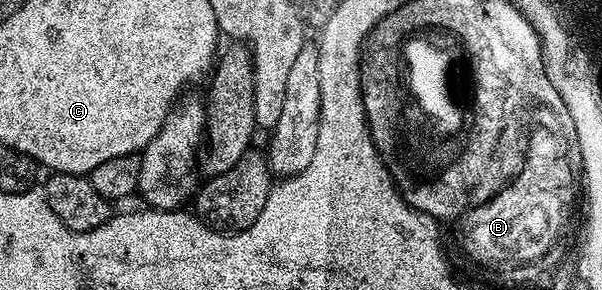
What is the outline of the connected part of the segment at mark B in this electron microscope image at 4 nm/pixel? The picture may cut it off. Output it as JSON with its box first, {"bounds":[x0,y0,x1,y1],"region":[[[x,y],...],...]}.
{"bounds":[463,129,576,266],"region":[[[535,129],[526,143],[522,168],[503,187],[503,196],[507,198],[498,198],[495,194],[466,215],[463,250],[483,266],[499,266],[502,262],[535,264],[559,242],[555,230],[559,230],[559,222],[563,222],[563,214],[567,214],[567,202],[571,202],[571,196],[576,192],[571,175],[567,174],[565,148],[558,145],[556,137],[551,138],[551,134],[545,137]]]}

